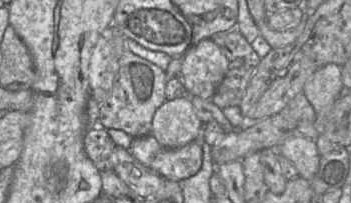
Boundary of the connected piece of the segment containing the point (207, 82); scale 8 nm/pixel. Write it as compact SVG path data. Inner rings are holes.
M209 38L190 48L181 59L180 78L188 94L211 100L228 70L228 60Z

